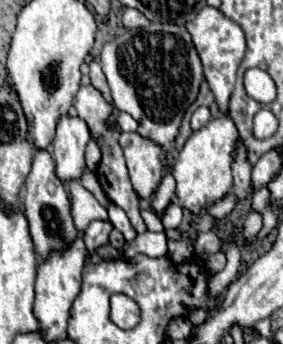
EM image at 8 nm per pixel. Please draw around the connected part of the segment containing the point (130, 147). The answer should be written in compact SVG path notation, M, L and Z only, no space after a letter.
M120 132L120 146L126 156L134 192L138 198L150 198L162 180L162 148L144 142L136 132Z

